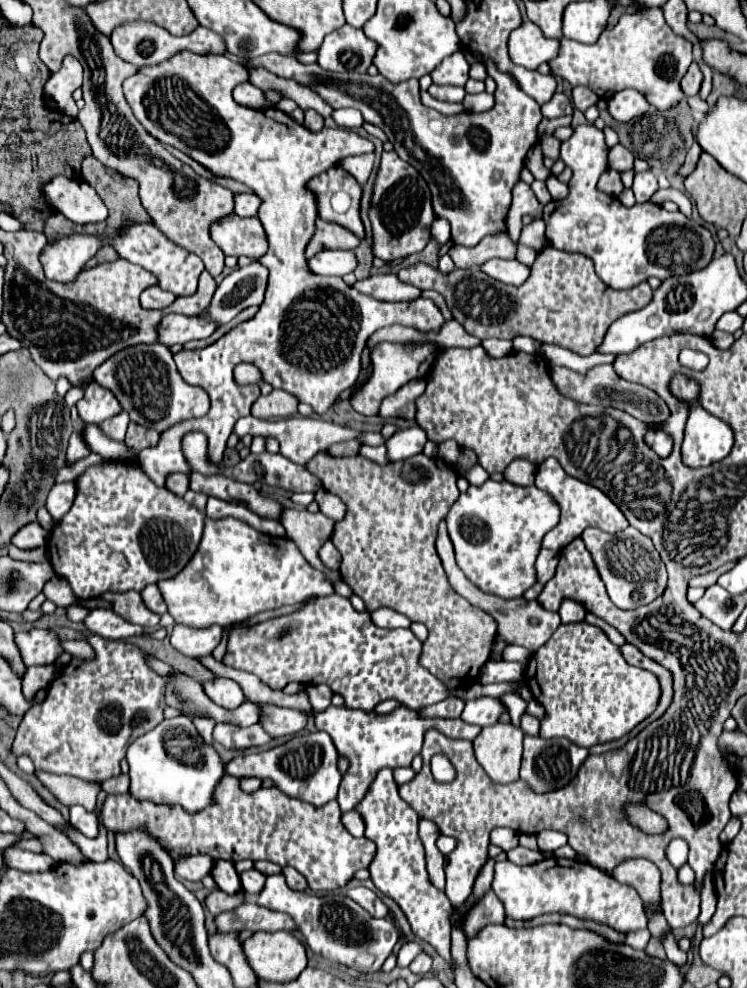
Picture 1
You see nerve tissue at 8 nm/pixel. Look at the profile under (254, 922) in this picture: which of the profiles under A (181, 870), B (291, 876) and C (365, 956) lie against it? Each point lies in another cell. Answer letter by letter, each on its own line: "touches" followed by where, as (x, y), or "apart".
A: apart
B: apart
C: touches (277, 910)

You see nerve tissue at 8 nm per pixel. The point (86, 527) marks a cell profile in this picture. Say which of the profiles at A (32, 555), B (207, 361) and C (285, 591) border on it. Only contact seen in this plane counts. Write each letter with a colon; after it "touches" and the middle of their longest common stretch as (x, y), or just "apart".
A: touches (47, 553)
B: touches (147, 475)
C: touches (191, 555)

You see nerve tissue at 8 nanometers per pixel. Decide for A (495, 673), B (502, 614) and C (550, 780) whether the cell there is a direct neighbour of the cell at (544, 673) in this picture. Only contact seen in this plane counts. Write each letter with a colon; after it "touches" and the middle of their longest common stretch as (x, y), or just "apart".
A: touches (524, 671)
B: touches (546, 640)
C: touches (565, 738)

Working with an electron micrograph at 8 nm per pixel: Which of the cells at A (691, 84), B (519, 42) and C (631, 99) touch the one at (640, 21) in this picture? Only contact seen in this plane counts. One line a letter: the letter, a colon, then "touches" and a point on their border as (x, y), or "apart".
A: touches (681, 79)
B: touches (558, 52)
C: touches (635, 90)

